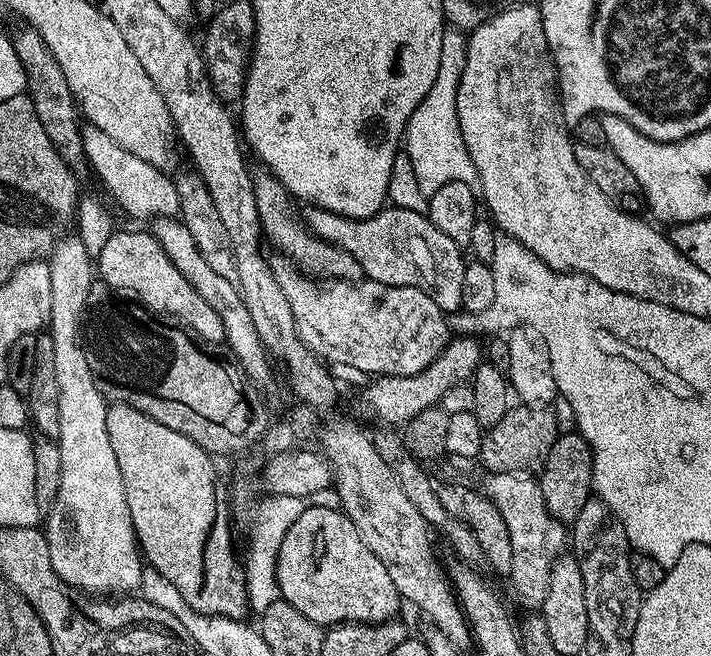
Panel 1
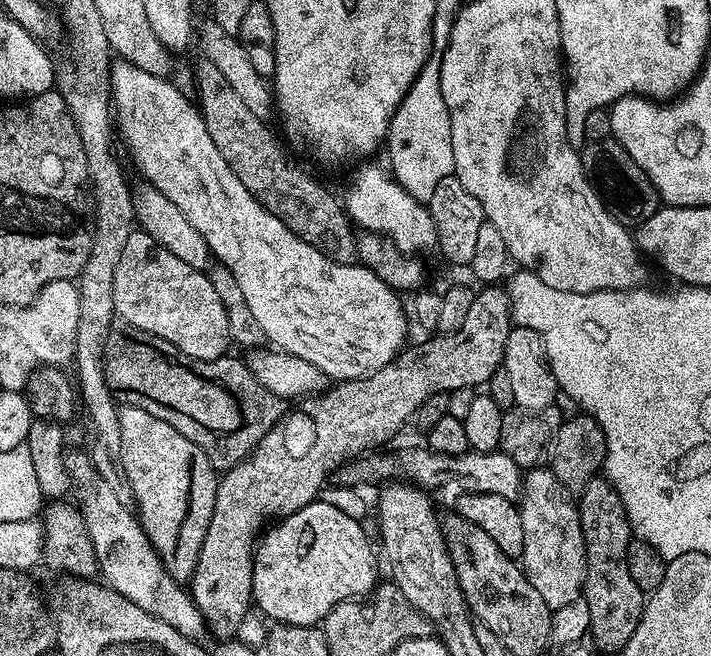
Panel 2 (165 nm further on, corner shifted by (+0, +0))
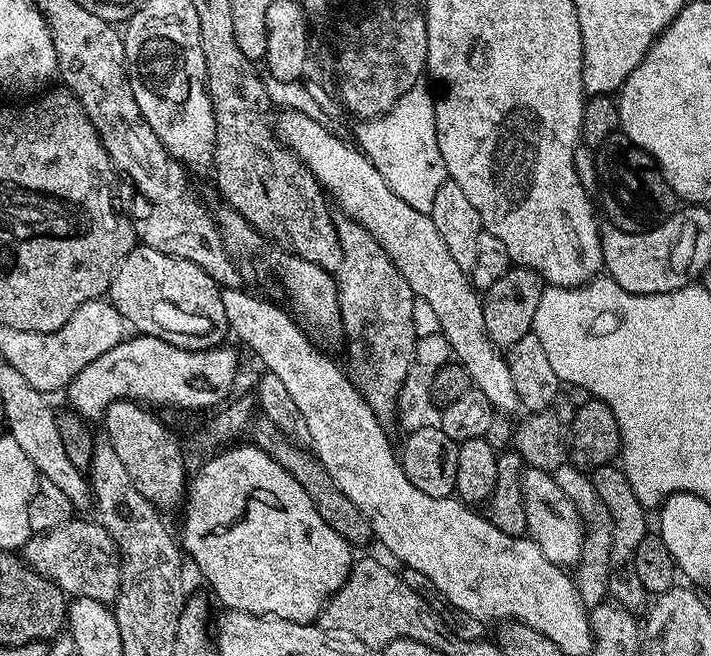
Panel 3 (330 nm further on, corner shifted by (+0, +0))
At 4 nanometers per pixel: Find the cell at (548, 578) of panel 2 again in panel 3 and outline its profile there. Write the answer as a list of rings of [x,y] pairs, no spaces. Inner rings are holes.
[[[569,462],[558,466],[552,472],[554,482],[562,486],[566,498],[574,502],[580,519],[584,522],[584,549],[580,555],[579,564],[574,568],[576,589],[580,601],[585,608],[591,609],[605,603],[608,596],[608,575],[610,574],[610,546],[612,545],[612,519],[610,510],[606,510],[606,502],[598,498],[598,490],[594,490],[591,475],[583,468],[577,468]]]

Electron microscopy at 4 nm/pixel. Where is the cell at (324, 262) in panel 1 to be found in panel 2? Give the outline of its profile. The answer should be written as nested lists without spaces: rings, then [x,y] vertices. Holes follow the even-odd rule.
[[[201,59],[199,63],[200,65],[196,68],[196,82],[200,90],[198,107],[200,113],[204,115],[206,130],[210,138],[214,138],[214,146],[218,146],[230,170],[238,174],[238,182],[242,182],[242,186],[250,190],[250,194],[263,208],[270,210],[270,214],[277,216],[291,232],[298,234],[302,242],[310,242],[310,246],[322,250],[322,254],[326,254],[339,264],[357,263],[357,233],[354,231],[352,220],[345,211],[345,205],[339,199],[336,201],[335,194],[327,192],[314,177],[307,176],[294,161],[288,160],[287,154],[280,149],[279,142],[272,137],[271,130],[267,128],[268,124],[242,102],[241,96],[237,95],[237,91],[230,86],[229,82],[226,82],[225,75],[218,70],[217,66],[214,66],[213,62]]]

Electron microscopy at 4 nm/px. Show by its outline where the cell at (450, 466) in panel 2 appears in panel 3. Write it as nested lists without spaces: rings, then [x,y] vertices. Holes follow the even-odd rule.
[[[525,467],[520,481],[522,482],[522,502],[526,502],[527,535],[550,558],[550,562],[561,566],[575,566],[580,562],[584,549],[584,522],[570,498],[554,482],[551,472]]]

